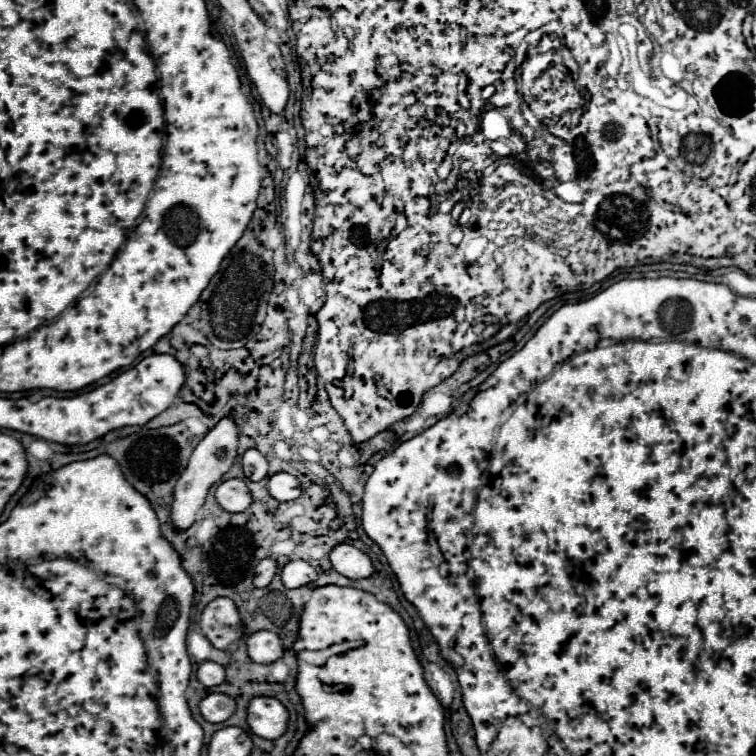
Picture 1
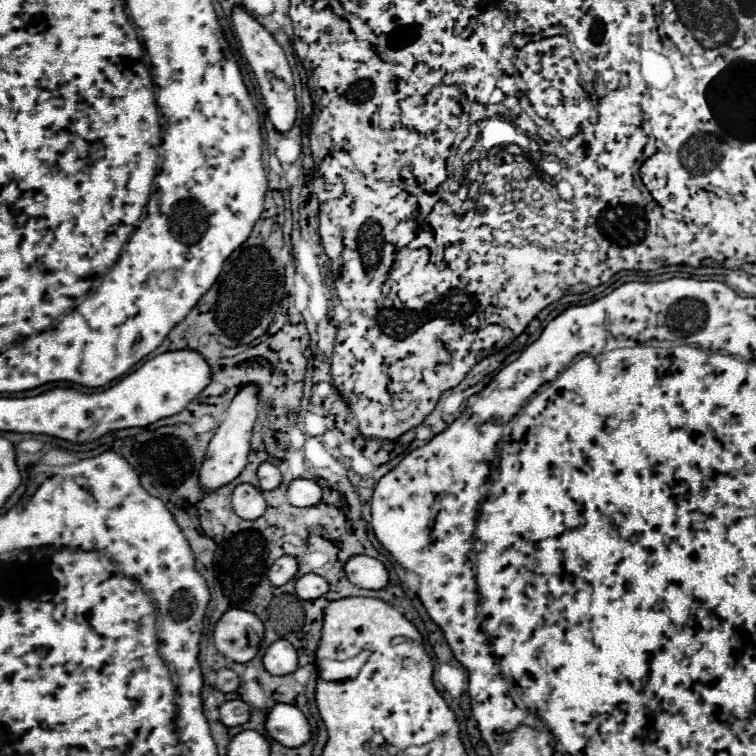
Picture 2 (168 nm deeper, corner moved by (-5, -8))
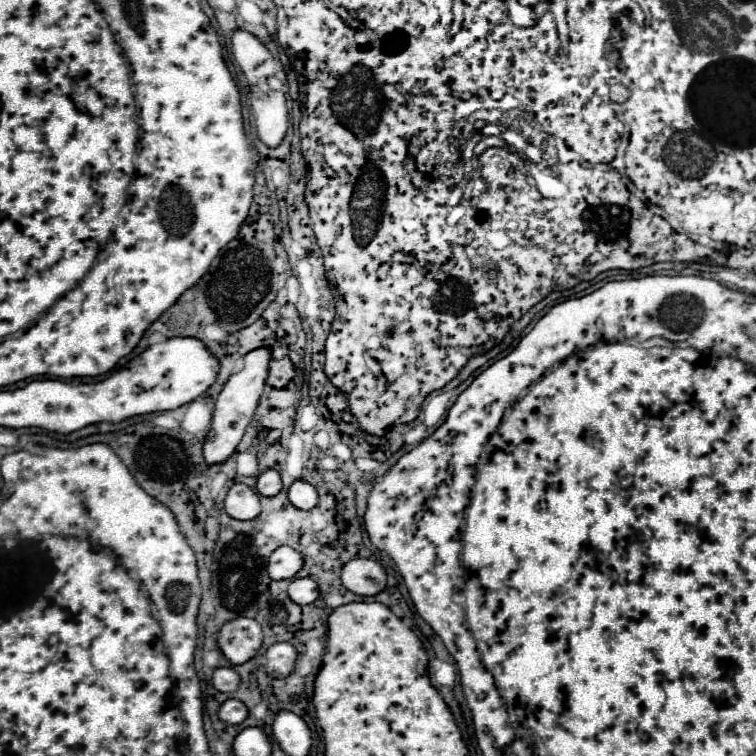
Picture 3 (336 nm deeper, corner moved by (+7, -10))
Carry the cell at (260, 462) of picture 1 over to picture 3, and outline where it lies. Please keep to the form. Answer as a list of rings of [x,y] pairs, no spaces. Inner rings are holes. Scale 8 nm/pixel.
[[[268,469],[268,471],[260,473],[256,479],[256,489],[260,495],[266,495],[266,497],[278,495],[282,491],[282,479],[280,479],[278,471]]]

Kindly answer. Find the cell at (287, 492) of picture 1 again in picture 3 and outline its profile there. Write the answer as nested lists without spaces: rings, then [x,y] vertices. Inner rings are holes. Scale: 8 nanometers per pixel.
[[[294,481],[290,485],[288,499],[298,509],[314,509],[318,505],[318,491],[306,481]]]

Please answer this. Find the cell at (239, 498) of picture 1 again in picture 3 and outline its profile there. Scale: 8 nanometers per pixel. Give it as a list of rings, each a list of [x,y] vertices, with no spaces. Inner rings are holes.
[[[244,483],[232,485],[232,489],[226,495],[224,505],[226,505],[228,515],[234,519],[240,519],[240,521],[248,521],[248,519],[254,519],[256,515],[260,515],[258,493]]]

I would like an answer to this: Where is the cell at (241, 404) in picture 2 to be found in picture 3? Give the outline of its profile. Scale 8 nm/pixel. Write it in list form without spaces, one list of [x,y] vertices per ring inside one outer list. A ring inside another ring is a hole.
[[[260,347],[260,349],[246,353],[244,355],[244,369],[230,375],[230,379],[226,381],[224,389],[220,391],[220,395],[216,399],[212,427],[210,427],[210,431],[206,435],[206,443],[204,443],[206,463],[224,463],[236,451],[236,445],[240,443],[244,429],[252,421],[254,411],[258,407],[258,401],[260,401],[260,395],[264,391],[270,357],[272,357],[272,351],[268,347]]]

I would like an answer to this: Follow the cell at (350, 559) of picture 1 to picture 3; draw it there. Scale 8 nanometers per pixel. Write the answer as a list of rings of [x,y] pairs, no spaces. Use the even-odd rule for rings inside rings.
[[[352,559],[342,567],[342,583],[356,595],[378,595],[386,587],[386,571],[372,559]]]

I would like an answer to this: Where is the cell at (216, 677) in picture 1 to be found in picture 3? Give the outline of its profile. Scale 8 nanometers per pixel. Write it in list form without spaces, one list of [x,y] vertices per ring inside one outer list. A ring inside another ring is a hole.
[[[224,667],[224,669],[216,669],[214,675],[212,675],[212,683],[218,691],[226,691],[226,693],[232,693],[238,689],[240,685],[240,675],[230,669],[230,667]]]

